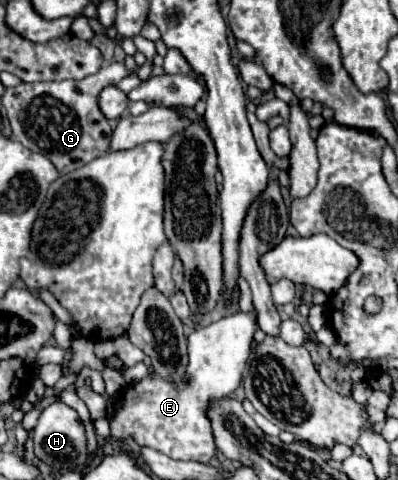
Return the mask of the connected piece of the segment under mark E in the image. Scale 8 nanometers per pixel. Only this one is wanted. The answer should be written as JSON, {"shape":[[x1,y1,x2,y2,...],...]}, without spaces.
{"shape":[[236,312,194,330,188,336,190,360,186,366,186,378,182,382,160,378,150,366,146,378,126,386,120,394,118,408,110,418,110,436,116,440,132,438,136,444,154,448,174,460,208,464,216,454,208,408,212,402,226,398,238,388,256,328,258,324,252,312]]}

